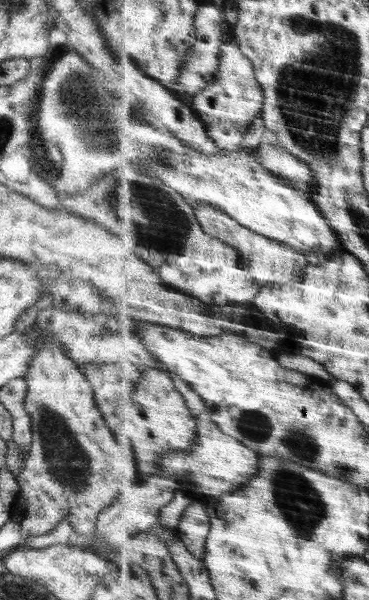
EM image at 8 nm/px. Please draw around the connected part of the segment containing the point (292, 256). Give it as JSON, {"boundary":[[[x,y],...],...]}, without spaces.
{"boundary":[[[201,205],[196,208],[197,220],[201,223],[203,230],[215,238],[221,239],[231,247],[235,247],[242,258],[251,264],[251,268],[255,268],[255,272],[251,272],[259,284],[271,285],[291,285],[292,282],[300,280],[305,276],[307,268],[310,265],[305,258],[305,254],[295,250],[292,246],[283,244],[272,238],[267,238],[257,231],[251,230],[249,227],[243,226],[237,219],[231,218],[223,210],[219,210],[213,205]]]}

